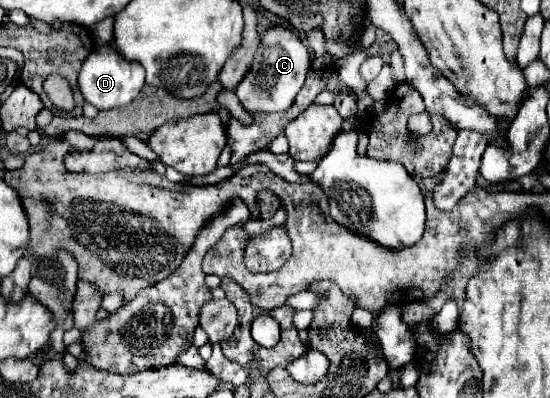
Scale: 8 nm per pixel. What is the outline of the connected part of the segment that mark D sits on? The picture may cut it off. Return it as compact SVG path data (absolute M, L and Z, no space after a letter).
M112 44L96 46L90 56L86 56L80 74L78 74L78 88L86 102L96 106L98 110L118 108L130 104L144 86L144 68L138 62L126 60Z

